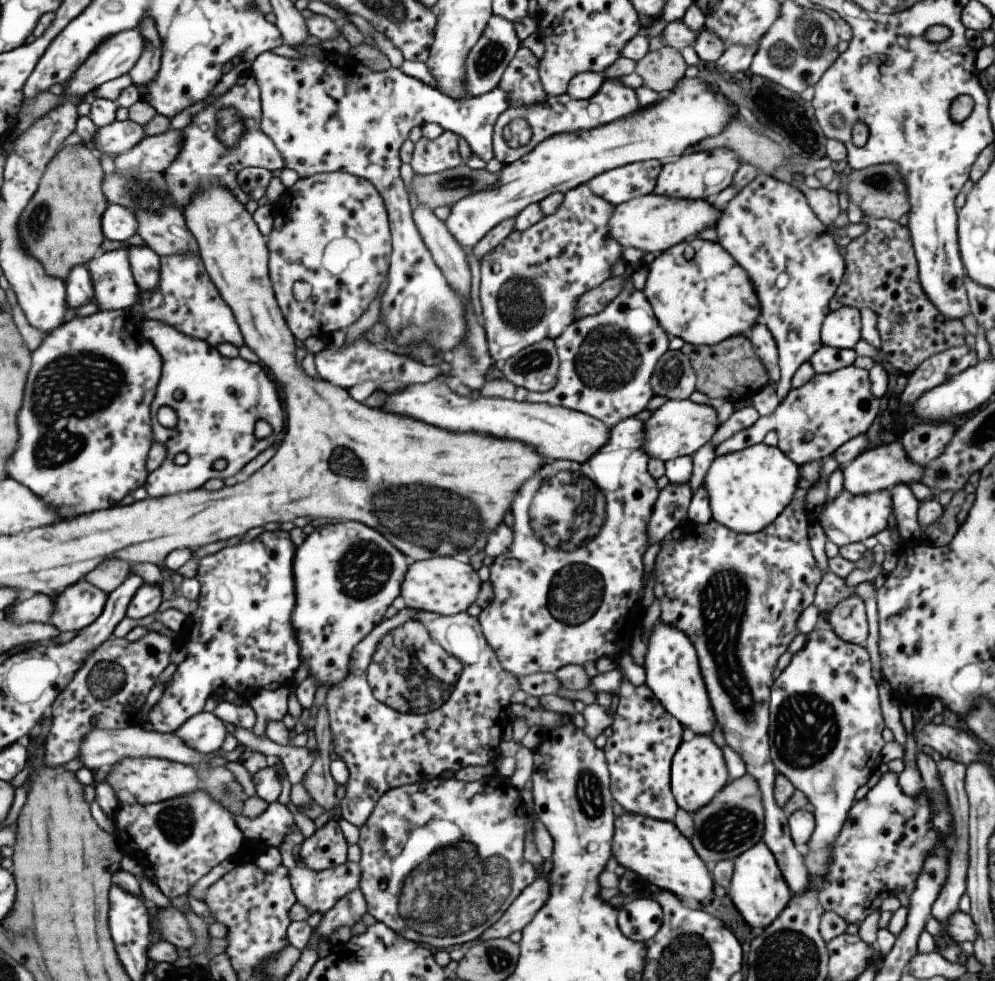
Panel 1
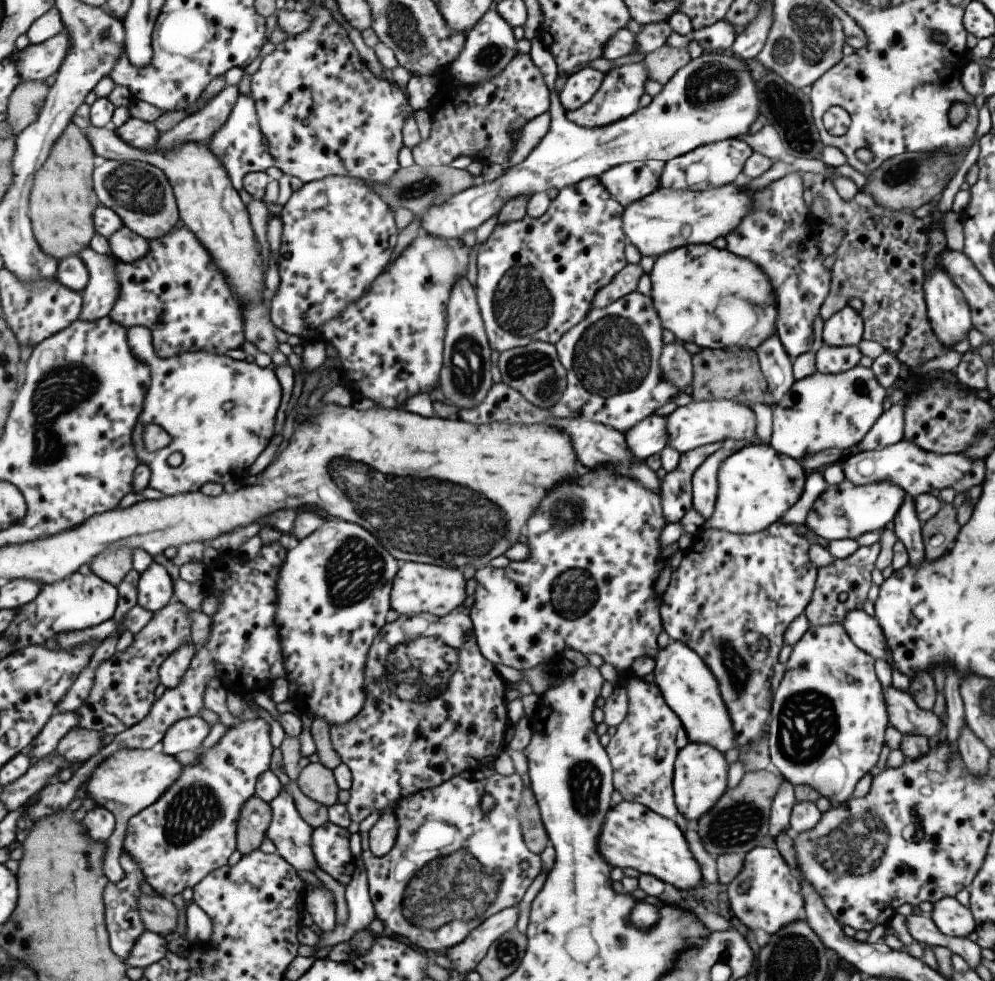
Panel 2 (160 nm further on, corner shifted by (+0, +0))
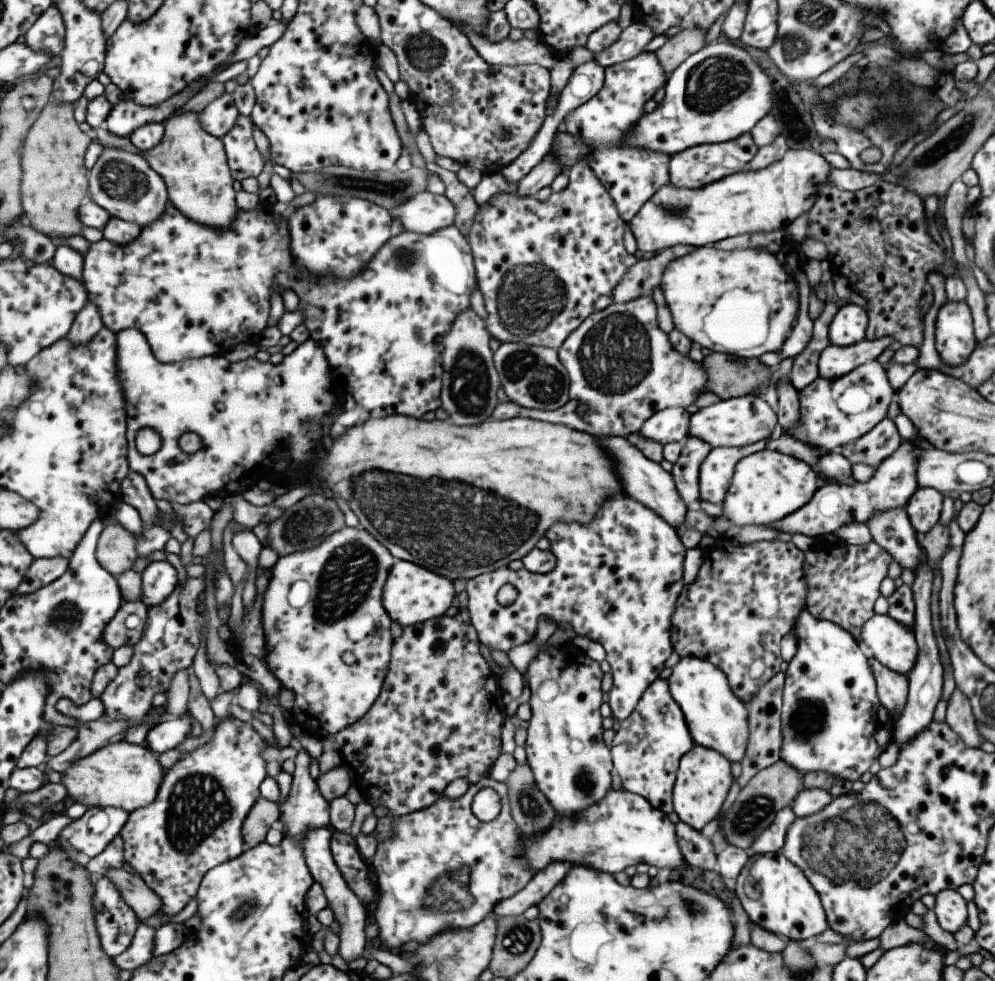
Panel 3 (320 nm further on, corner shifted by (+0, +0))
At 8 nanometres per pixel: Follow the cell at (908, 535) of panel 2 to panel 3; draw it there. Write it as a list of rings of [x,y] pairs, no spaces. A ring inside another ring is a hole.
[[[920,563],[916,572],[913,573],[914,582],[910,586],[914,602],[914,619],[912,631],[918,648],[917,656],[911,672],[908,672],[906,686],[906,701],[900,710],[899,716],[894,723],[893,740],[895,744],[903,744],[921,732],[931,721],[933,709],[941,694],[942,676],[944,669],[939,661],[939,652],[935,643],[935,636],[931,629],[931,614],[929,613],[929,602],[931,602],[931,568],[927,563]]]

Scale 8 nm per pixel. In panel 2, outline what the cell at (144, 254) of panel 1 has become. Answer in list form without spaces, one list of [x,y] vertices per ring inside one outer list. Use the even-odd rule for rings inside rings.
[[[121,225],[119,230],[113,235],[109,235],[108,254],[121,262],[134,263],[147,252],[148,242],[125,225]]]

